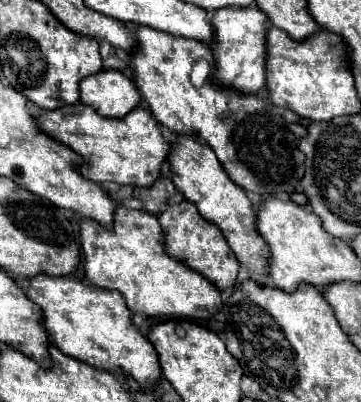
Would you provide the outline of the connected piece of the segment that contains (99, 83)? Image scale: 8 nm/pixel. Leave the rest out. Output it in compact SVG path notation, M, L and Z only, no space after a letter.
M100 70L98 74L88 76L80 82L80 102L92 106L100 116L122 118L140 104L140 94L132 84L132 80L126 78L120 70Z

